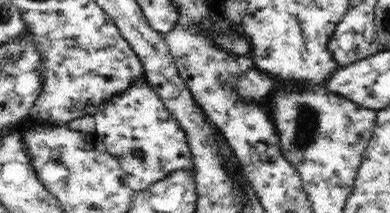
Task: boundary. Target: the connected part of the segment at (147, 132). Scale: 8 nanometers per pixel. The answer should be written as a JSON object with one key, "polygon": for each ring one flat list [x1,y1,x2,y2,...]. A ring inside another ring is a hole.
{"polygon":[[150,85,131,86,122,96,114,97,104,105,93,118,97,123,96,136,106,150,116,157,125,181,132,190,148,190,180,171,190,173,195,180,197,170,192,147,188,144,188,131]]}

